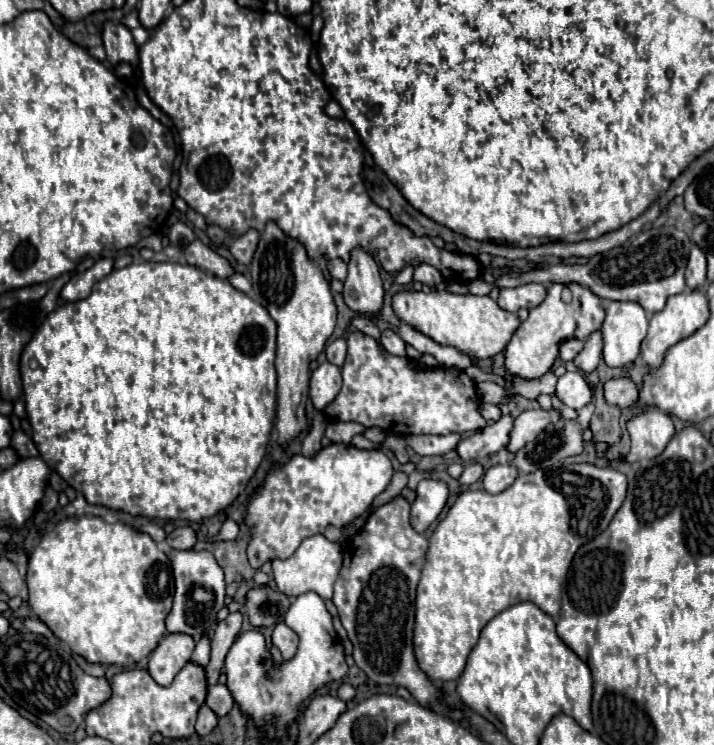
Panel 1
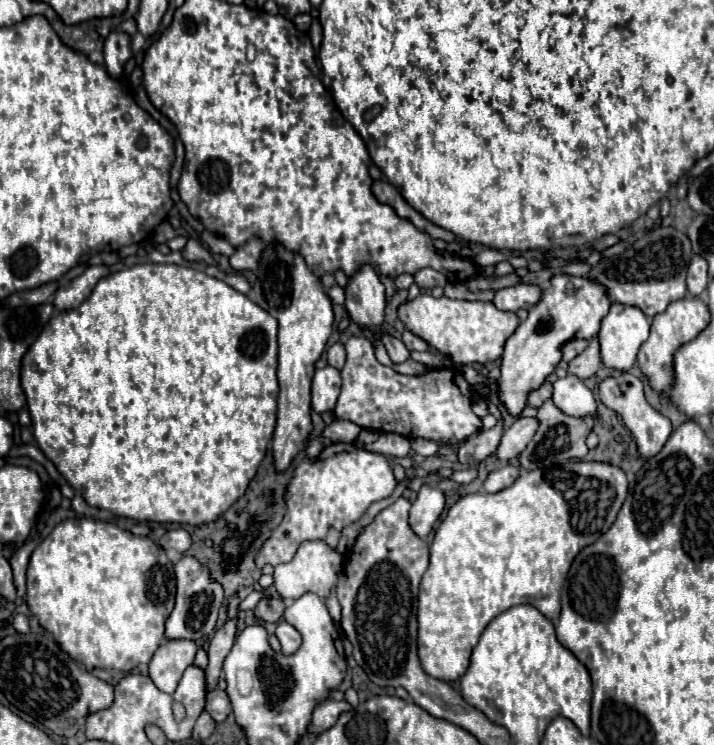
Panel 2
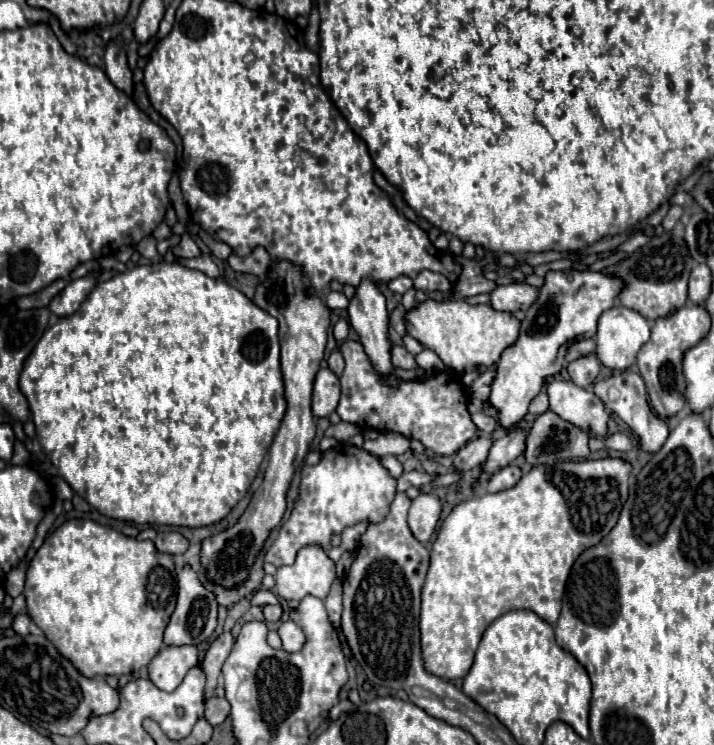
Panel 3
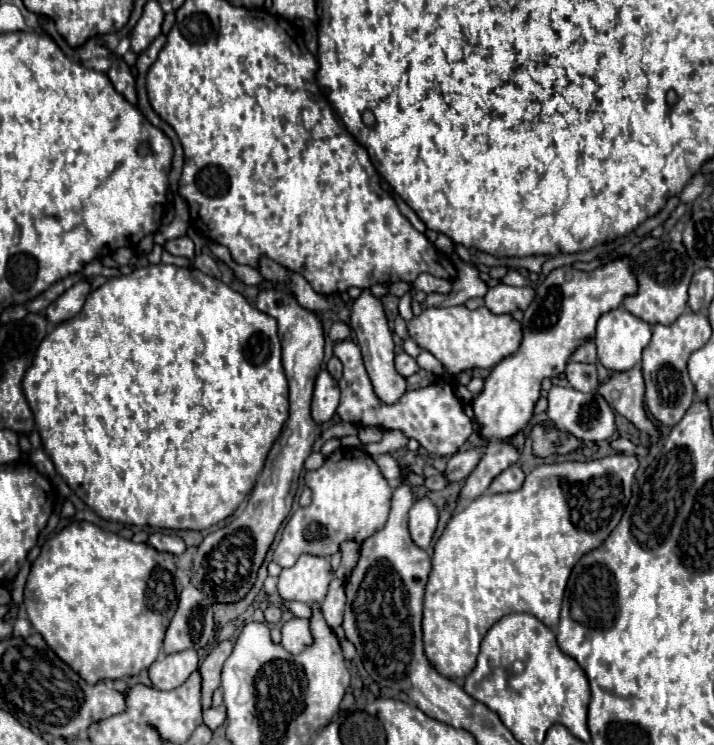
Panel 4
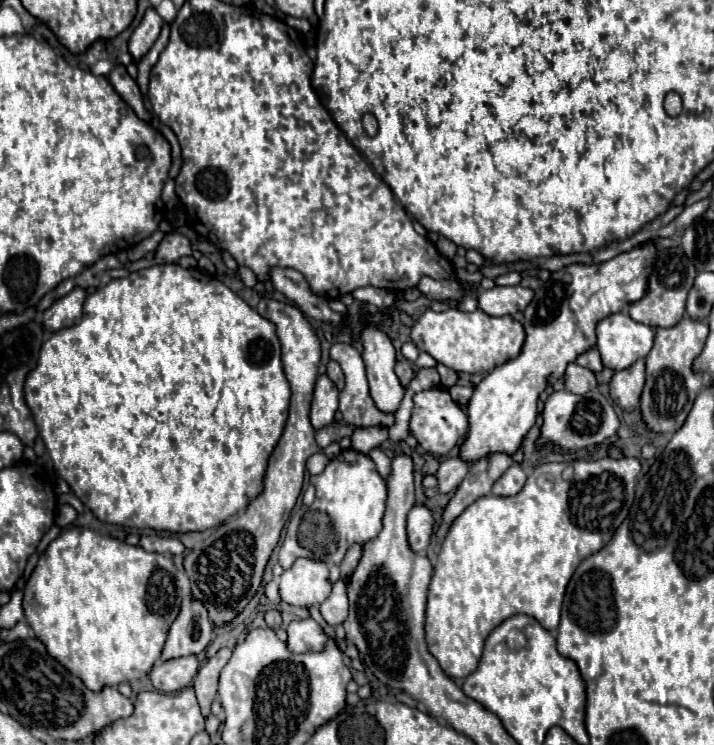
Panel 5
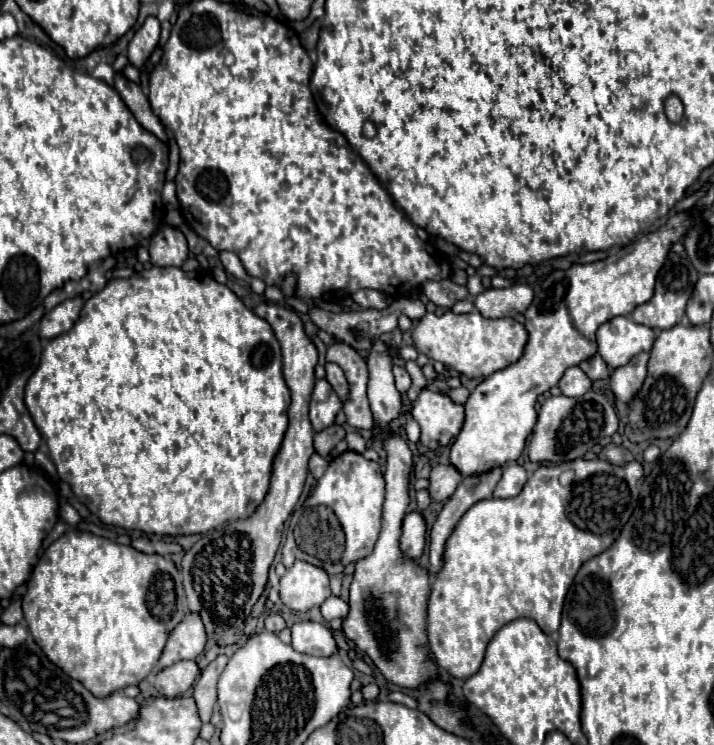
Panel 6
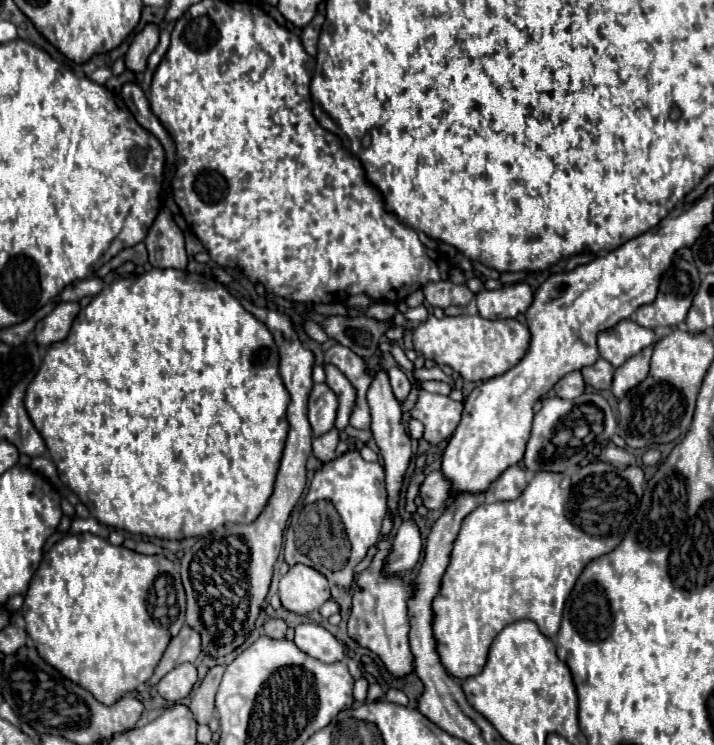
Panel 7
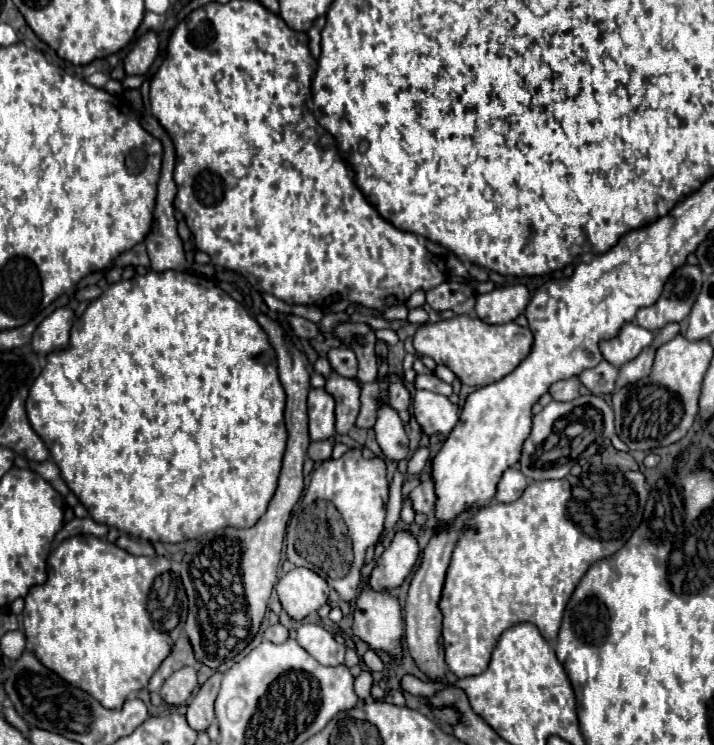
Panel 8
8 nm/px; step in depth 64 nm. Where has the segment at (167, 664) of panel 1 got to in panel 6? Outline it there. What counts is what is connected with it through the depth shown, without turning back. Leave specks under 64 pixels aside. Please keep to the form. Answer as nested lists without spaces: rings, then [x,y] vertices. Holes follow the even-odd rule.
[[[180,660],[180,662],[156,672],[154,688],[158,690],[160,696],[166,696],[166,698],[182,696],[196,682],[198,674],[200,674],[200,670],[194,660]]]

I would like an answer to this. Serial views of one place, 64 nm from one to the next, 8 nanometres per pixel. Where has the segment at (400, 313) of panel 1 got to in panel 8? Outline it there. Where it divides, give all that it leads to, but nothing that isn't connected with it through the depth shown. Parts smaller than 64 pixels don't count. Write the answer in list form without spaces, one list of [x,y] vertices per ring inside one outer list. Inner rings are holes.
[[[454,316],[448,320],[426,322],[414,334],[414,348],[420,356],[430,356],[438,364],[448,366],[462,384],[486,386],[510,374],[530,352],[532,332],[516,322],[486,324],[480,318]]]

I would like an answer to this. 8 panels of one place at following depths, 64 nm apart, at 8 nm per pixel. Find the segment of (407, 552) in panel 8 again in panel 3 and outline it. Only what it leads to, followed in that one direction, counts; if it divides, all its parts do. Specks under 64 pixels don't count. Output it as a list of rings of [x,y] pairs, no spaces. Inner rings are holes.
[[[420,492],[420,496],[416,500],[412,500],[412,508],[408,514],[408,526],[410,526],[412,534],[416,536],[416,540],[420,540],[422,544],[426,544],[430,540],[430,536],[440,520],[440,512],[442,512],[442,504],[436,494]]]

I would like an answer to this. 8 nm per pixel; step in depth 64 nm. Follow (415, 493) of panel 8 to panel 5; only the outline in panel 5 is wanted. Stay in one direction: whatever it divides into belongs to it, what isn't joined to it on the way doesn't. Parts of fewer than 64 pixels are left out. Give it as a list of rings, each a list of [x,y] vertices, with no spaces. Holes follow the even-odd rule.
[[[454,456],[454,458],[448,458],[440,464],[440,470],[436,472],[436,478],[438,478],[438,492],[446,494],[446,492],[452,492],[460,486],[460,482],[464,480],[464,476],[468,474],[468,468],[470,464],[466,460],[462,460],[460,456]]]

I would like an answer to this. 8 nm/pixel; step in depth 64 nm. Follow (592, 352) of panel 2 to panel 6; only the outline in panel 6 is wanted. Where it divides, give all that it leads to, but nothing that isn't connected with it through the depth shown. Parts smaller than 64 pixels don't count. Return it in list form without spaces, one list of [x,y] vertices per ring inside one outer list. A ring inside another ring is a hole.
[[[572,366],[564,372],[558,386],[566,396],[582,396],[592,388],[592,380],[588,380],[588,376],[578,366]]]

